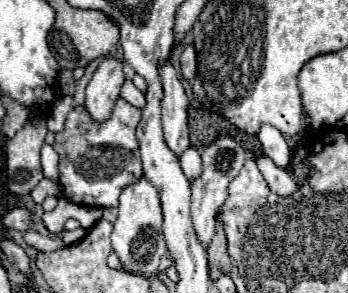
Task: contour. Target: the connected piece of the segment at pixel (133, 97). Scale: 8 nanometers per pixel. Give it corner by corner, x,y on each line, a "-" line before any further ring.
126,80
124,86
122,86
122,98
124,98
126,102
130,102
132,106
136,106
136,108
142,108
142,106
146,104
144,94
142,94
130,80

